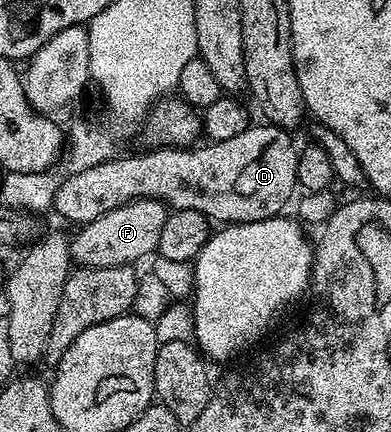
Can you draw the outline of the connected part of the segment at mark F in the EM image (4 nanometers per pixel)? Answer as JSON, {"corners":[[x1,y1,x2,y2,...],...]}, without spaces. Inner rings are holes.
{"corners":[[136,199,93,222,84,224,70,242,78,266,93,268,122,267,156,252,159,236,169,216,166,204,157,199]]}

